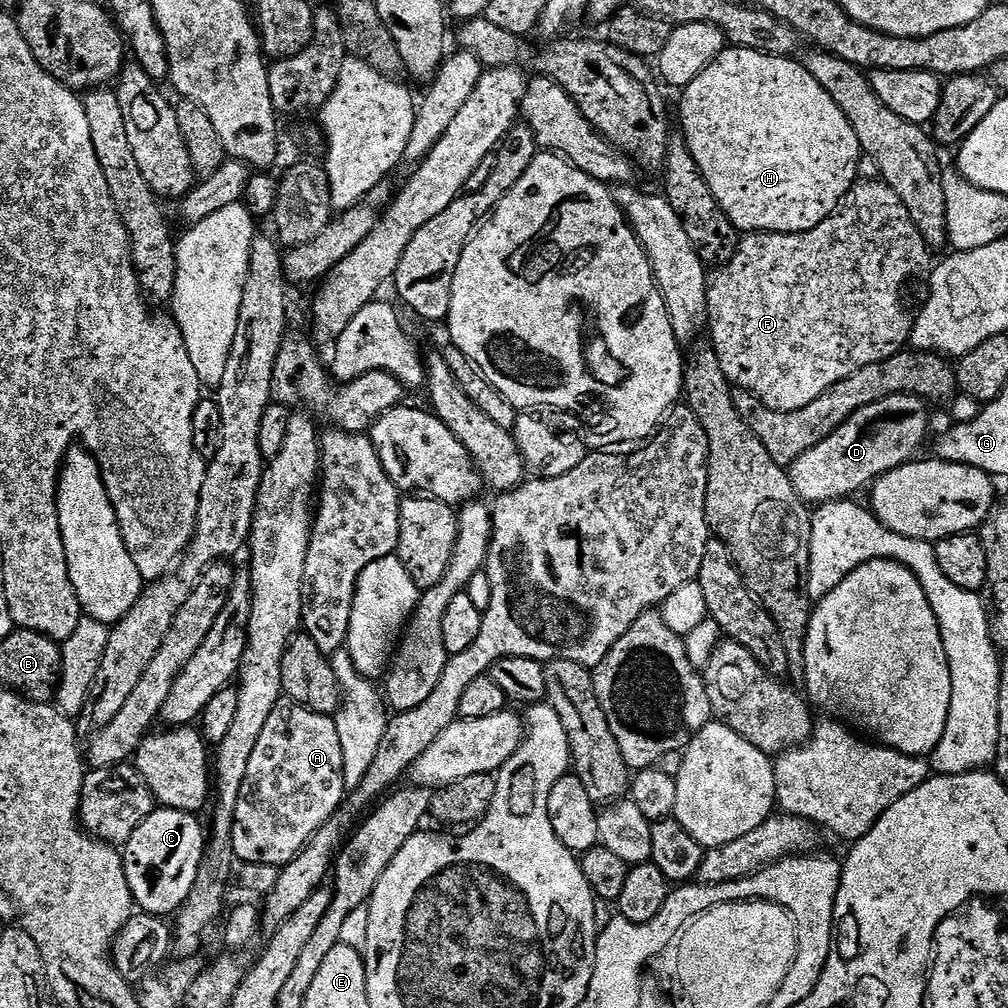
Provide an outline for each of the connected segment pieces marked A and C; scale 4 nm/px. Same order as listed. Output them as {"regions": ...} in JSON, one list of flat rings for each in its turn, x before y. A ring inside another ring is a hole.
{"regions":[[[281,699,280,704,274,706,274,714,270,714,266,727,258,738,258,746,254,746,254,754,250,754,250,766,246,766,246,782,242,782,242,794,238,794,238,810,234,810,234,834,232,835,232,845,237,861,240,864,249,864,250,862,266,862,277,866,289,864,312,841,312,835,341,808,345,800,342,741,338,738,338,726,335,719,332,716,318,714,314,710,296,704,290,699]],[[157,807,130,834,127,844,123,845,124,869,126,870,126,882,130,882,130,894,135,907,141,913,161,918,171,917,179,913,185,902,190,898,190,890,194,890,194,882,198,878,200,864,204,861,204,849,206,847,206,828,196,821,197,817,191,812,179,812,173,808]]]}

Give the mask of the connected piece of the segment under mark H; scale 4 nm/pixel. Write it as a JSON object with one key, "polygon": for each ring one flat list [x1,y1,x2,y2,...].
{"polygon":[[728,46,722,54,718,54,718,58,714,58,714,62,710,62,710,66,706,66,706,70,702,70,702,74,698,74,698,78,694,78,694,82,690,82,690,86,682,90,681,96,684,96,680,100,680,128,684,131,682,139,687,144,690,154,694,154,694,162,698,162,698,170,702,170,702,178,710,182,710,190,714,190,718,206,722,206,732,225,739,228,741,233,814,230,814,226,832,216,840,207,845,194,851,192,853,184,857,183,862,163,858,134,854,134,854,126,846,122,846,114,838,110,834,98,830,98,830,94,826,94,826,90,818,86,814,74,810,74,810,70,806,70,799,59,771,56,758,50]]}

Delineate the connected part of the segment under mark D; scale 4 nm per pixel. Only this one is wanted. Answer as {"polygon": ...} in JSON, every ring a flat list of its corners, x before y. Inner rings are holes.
{"polygon":[[891,396,870,406,862,406,862,410,850,414,850,418,846,418,846,422,842,422,842,426,830,434,830,438,822,438,814,450,806,450,806,454,802,454,802,458,790,466,794,490,809,506,831,504,834,500,855,497,859,488,867,489,880,476,909,463,919,453,916,451,928,432,928,408,929,405,916,396]]}

